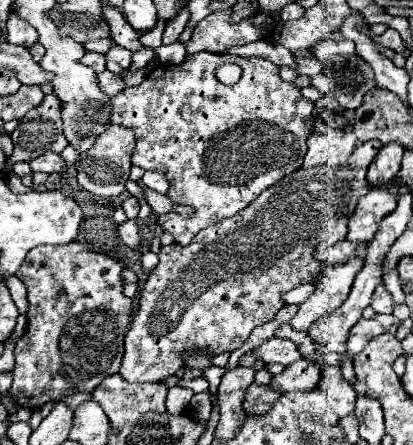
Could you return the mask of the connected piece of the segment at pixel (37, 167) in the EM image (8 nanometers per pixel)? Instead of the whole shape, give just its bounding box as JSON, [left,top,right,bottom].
[30,152,64,174]

